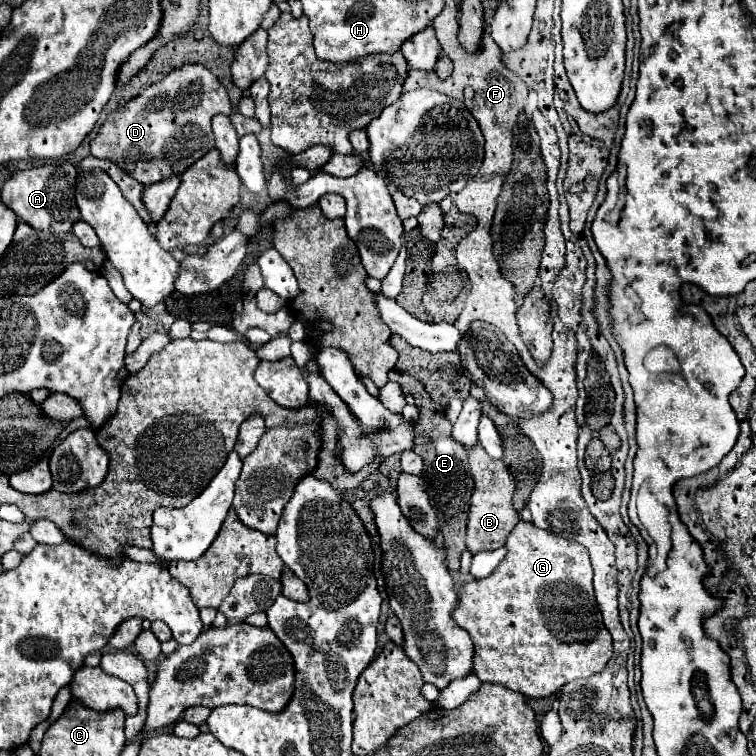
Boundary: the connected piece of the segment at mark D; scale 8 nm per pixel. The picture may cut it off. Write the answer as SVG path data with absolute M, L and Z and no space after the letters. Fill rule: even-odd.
M186 63L110 113L98 135L90 141L90 153L116 163L142 185L180 177L206 151L214 149L210 119L216 113L232 113L228 91L204 65Z

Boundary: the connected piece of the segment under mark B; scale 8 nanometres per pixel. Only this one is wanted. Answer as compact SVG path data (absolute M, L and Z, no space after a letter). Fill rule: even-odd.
M478 443L474 449L468 449L468 463L470 471L474 477L474 491L472 491L472 501L470 501L470 511L468 511L468 529L466 529L466 545L472 553L478 551L492 551L498 547L504 547L506 537L510 531L516 527L520 521L514 505L512 505L512 495L516 489L516 481L506 469L502 459L492 459Z

